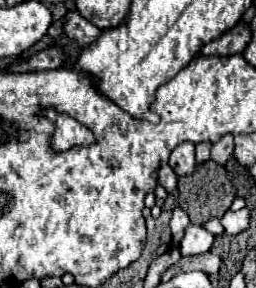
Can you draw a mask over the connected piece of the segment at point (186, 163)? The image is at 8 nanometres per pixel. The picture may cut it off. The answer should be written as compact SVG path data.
M180 143L172 153L170 153L170 167L178 177L188 175L194 171L194 145L192 143Z

